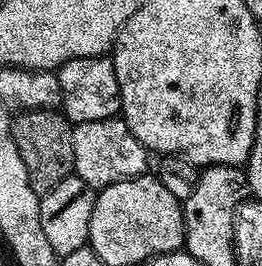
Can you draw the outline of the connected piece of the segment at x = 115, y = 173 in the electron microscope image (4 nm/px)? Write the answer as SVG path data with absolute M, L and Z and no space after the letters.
M121 116L92 119L92 123L74 125L72 128L72 155L74 156L74 173L80 179L84 179L84 183L88 183L90 188L95 191L108 187L117 181L143 176L147 172L148 151L140 143L140 139L136 139L136 135L132 135L130 126L122 120Z

